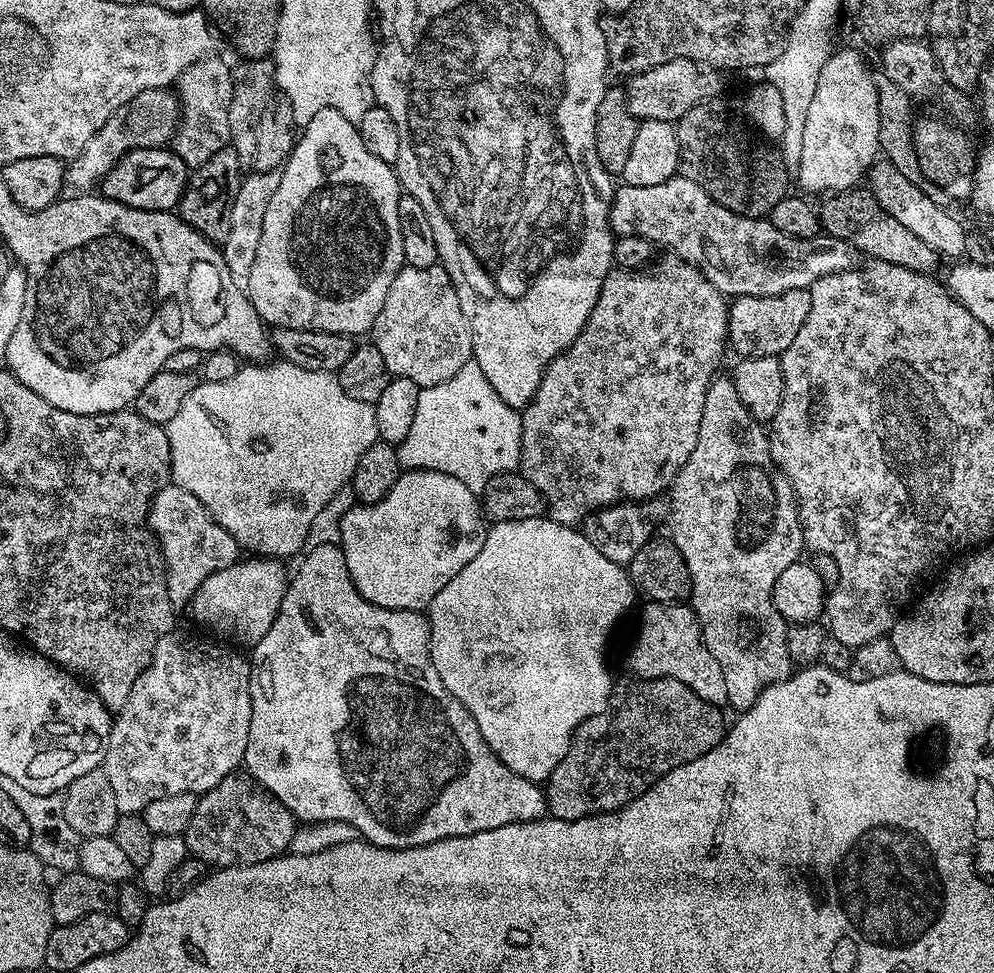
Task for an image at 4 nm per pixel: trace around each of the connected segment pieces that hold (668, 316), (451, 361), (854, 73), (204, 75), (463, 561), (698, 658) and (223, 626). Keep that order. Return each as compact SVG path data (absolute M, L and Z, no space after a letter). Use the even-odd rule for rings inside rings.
M669 255L667 259L657 266L656 272L621 267L609 272L588 325L565 352L560 352L549 362L534 398L520 412L522 442L518 472L537 488L538 494L544 496L547 515L560 524L580 526L592 513L599 512L601 508L609 508L611 504L647 502L659 497L659 492L667 493L682 466L686 466L686 458L694 454L694 446L700 437L702 406L706 406L706 390L717 379L716 367L728 344L728 304L724 293L715 288L694 265L674 255Z
M437 262L434 266L405 266L400 269L394 282L390 282L382 310L378 310L370 340L375 344L378 354L382 354L382 362L386 362L392 376L410 378L410 382L414 382L420 389L446 382L446 378L458 374L458 370L462 370L462 366L473 359L470 326L466 322L466 314L462 314L456 285L443 264Z
M852 48L837 49L828 56L820 68L817 89L811 98L809 113L802 138L802 158L796 175L802 189L808 192L834 194L855 187L865 174L873 167L875 156L879 155L881 114L878 111L877 77L872 74L865 58Z
M216 54L203 56L174 85L182 109L182 123L174 137L174 151L189 170L202 167L218 150L230 144L230 98L232 97L232 68Z
M410 468L401 471L398 482L390 486L390 494L373 504L357 503L341 520L340 549L346 558L346 570L362 594L374 606L390 610L420 612L432 603L434 594L458 574L482 550L486 517L477 493L471 492L458 478L434 470Z
M648 602L643 606L645 608L640 612L640 625L636 628L636 641L632 644L632 657L628 660L629 666L636 671L633 673L646 680L674 678L690 686L698 698L717 706L727 705L726 677L722 675L722 666L714 654L710 654L704 644L696 611L684 602Z
M241 558L228 568L218 570L214 574L210 574L210 578L206 578L206 582L202 582L202 586L198 586L198 590L194 594L190 605L190 613L204 628L209 628L216 637L221 641L227 642L232 646L239 646L241 649L248 650L255 646L258 642L262 642L262 638L266 638L266 630L270 630L270 626L274 622L274 618L278 614L278 610L282 606L282 598L288 589L288 581L290 579L289 569L284 569L279 559L276 558Z

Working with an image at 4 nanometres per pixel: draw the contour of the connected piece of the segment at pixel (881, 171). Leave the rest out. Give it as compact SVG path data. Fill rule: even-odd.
M887 162L877 163L871 169L870 178L871 176L870 191L872 197L882 206L882 210L894 214L894 218L898 218L898 222L902 222L902 226L906 226L906 230L913 232L917 238L922 238L922 242L926 242L926 246L930 246L942 258L964 256L968 237L966 228L963 228L934 197L927 196L919 188L921 185L917 181L906 178L906 174L902 174L902 170L898 170Z

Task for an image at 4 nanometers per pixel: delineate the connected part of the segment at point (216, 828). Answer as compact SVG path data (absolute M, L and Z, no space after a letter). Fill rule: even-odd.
M233 774L197 799L194 814L182 835L188 847L189 857L201 860L209 869L215 870L233 868L239 864L257 864L275 856L285 855L291 849L297 827L296 817L290 810L286 810L286 806L282 806L282 802L275 800L247 775Z

